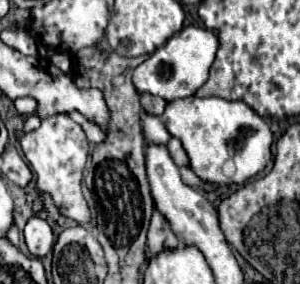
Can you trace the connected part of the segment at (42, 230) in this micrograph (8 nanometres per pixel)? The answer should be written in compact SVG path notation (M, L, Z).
M33 216L27 222L23 234L25 234L25 242L27 242L29 252L33 256L37 256L37 258L43 258L53 248L53 232L51 232L51 226L45 220L37 218L37 216Z

